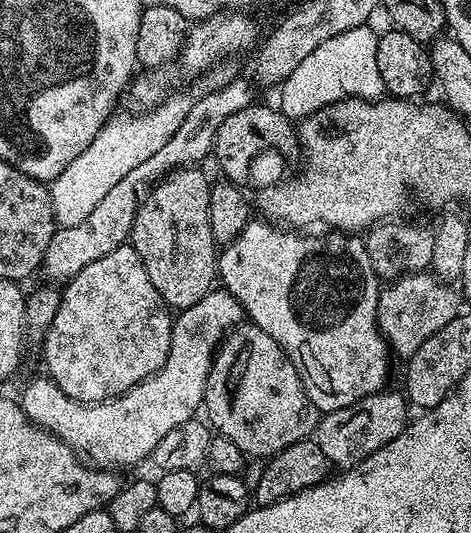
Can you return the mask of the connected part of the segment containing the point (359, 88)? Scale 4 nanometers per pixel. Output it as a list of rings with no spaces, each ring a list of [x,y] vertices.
[[[371,24],[342,31],[334,39],[326,39],[294,67],[294,71],[279,86],[278,108],[289,119],[309,117],[327,105],[344,101],[347,97],[360,97],[364,101],[375,101],[385,96],[382,75],[378,75],[378,33]]]

